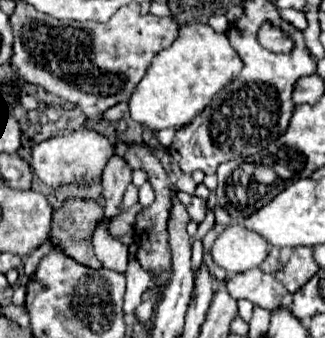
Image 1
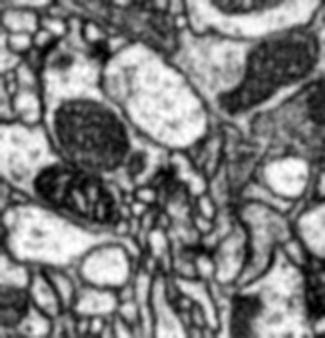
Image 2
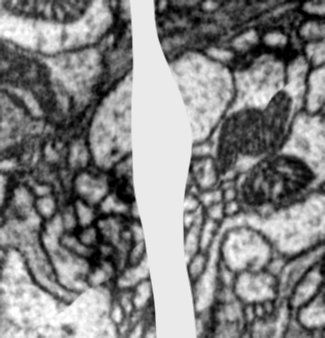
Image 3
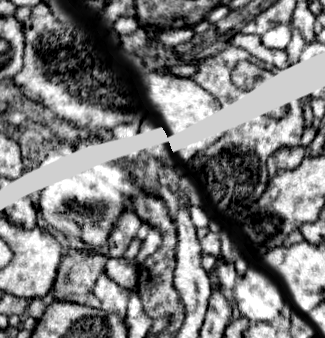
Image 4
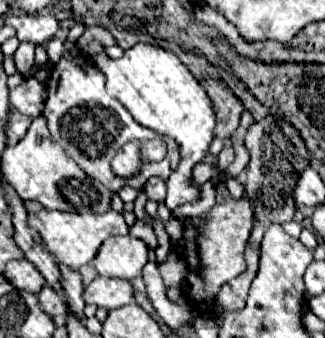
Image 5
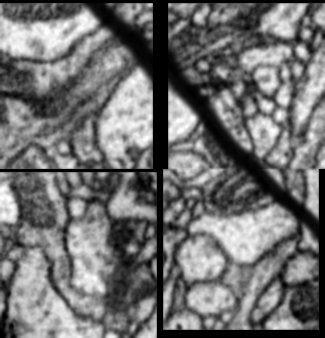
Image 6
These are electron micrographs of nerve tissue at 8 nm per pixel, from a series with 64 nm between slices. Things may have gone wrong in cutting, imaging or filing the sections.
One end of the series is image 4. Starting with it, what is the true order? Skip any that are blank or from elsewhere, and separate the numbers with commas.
4, 1, 2, 3, 6, 5

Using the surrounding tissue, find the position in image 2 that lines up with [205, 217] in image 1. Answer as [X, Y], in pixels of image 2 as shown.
[134, 235]

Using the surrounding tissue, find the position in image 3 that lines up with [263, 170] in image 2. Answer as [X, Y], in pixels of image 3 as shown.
[23, 183]

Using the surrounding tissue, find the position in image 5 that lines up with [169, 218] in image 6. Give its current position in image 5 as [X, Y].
[148, 221]

